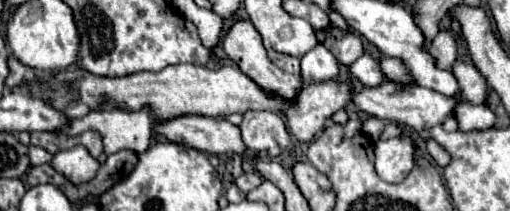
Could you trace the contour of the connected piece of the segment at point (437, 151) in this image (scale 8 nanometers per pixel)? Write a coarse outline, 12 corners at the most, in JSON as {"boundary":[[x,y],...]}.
{"boundary":[[426,139],[426,151],[430,157],[444,167],[450,159],[442,147]]}

